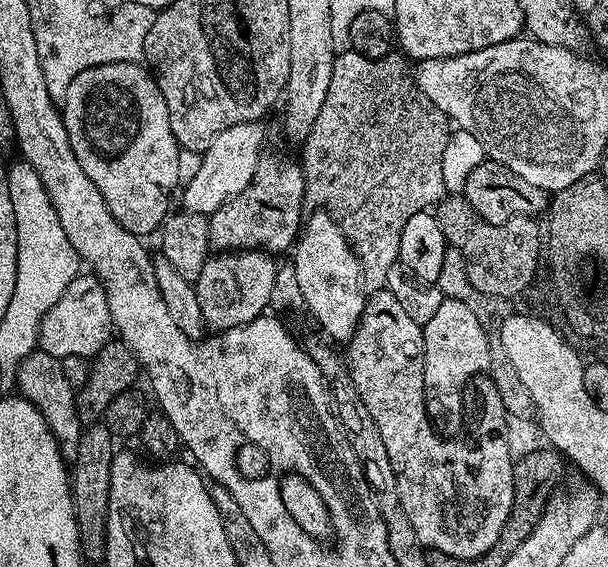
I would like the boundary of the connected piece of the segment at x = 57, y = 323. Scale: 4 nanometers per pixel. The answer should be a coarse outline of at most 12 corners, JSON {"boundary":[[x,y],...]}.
{"boundary":[[79,274],[37,336],[56,360],[92,358],[114,335],[105,288]]}

